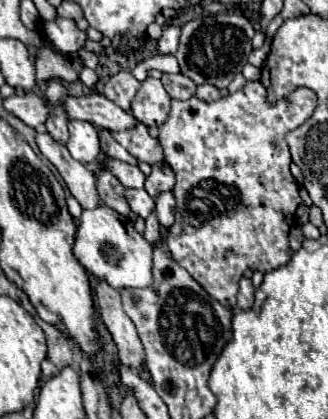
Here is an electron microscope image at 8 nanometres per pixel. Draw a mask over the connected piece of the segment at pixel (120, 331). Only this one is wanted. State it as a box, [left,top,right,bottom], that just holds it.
[94,280,140,372]

